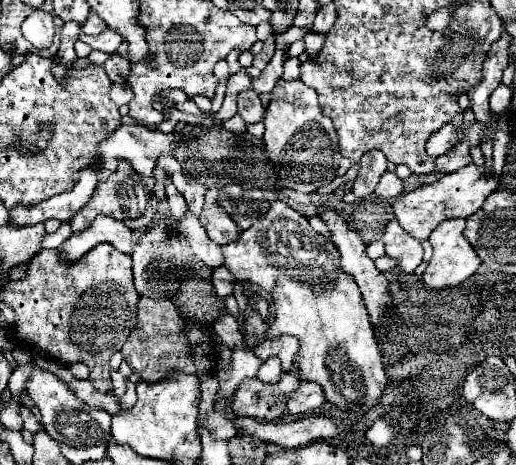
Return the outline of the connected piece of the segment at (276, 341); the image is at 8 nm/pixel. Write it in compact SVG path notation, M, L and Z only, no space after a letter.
M278 336L272 340L264 340L254 348L254 354L260 360L266 360L270 356L278 356L282 360L282 370L290 370L294 364L294 358L298 354L298 340L294 336Z

